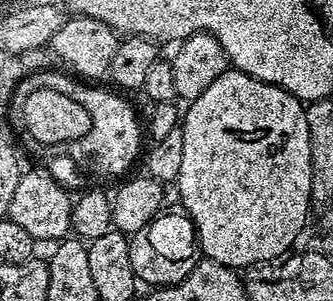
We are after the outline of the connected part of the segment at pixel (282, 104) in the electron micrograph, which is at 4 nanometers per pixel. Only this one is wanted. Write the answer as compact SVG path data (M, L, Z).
M228 69L186 107L181 115L181 173L177 188L182 210L195 226L200 252L236 269L254 267L256 263L270 264L286 256L307 223L307 210L313 207L304 104L277 85L257 81L244 71Z

